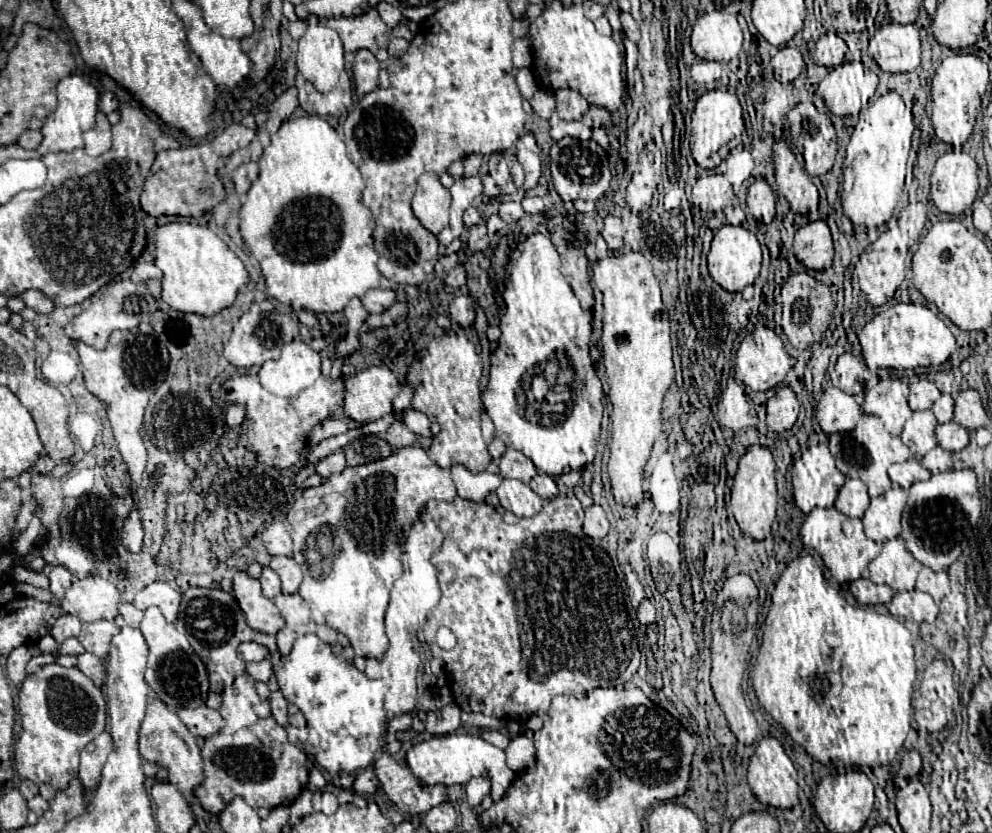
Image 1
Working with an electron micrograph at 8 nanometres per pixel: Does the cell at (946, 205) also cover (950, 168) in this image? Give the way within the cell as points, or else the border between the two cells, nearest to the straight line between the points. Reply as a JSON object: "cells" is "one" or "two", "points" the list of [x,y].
{"cells":"one","points":[[951,187]]}

